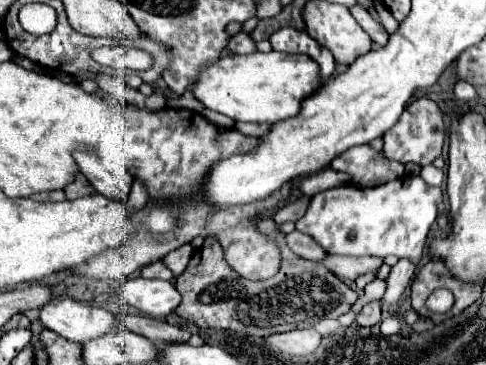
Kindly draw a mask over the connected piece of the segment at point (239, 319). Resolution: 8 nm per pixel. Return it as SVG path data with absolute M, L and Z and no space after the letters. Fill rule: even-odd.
M260 216L255 219L255 223L260 233L278 243L282 251L280 271L266 281L242 279L224 261L220 243L212 237L206 237L204 245L192 255L192 261L188 263L184 273L176 279L176 289L182 295L182 303L180 309L176 309L176 313L182 319L204 329L220 327L230 333L268 337L274 333L286 333L290 329L314 327L324 317L336 319L350 311L350 307L358 301L356 291L344 285L334 273L324 269L324 265L294 255L284 241L284 233L278 231L273 219L271 221L270 217ZM286 321L290 325L286 325Z

